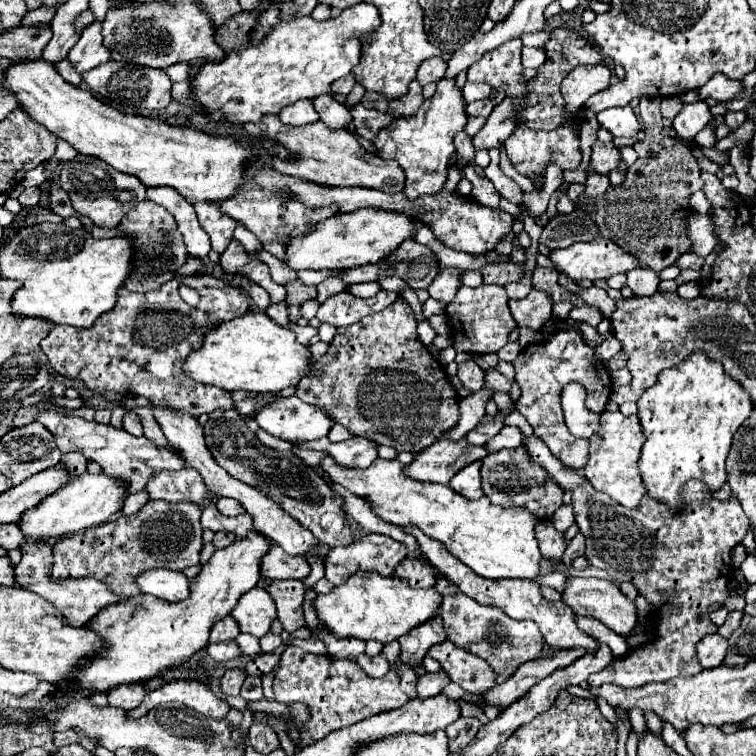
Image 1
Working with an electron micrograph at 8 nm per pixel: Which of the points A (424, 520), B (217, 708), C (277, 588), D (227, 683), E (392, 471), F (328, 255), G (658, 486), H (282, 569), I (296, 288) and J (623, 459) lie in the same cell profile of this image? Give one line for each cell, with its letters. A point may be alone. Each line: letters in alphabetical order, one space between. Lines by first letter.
A E
B
C
D
F
G
H
I
J

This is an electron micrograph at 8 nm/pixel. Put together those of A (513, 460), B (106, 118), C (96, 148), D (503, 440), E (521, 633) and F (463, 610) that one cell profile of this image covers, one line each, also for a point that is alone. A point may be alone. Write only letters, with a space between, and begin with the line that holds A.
A
B C
D
E F

